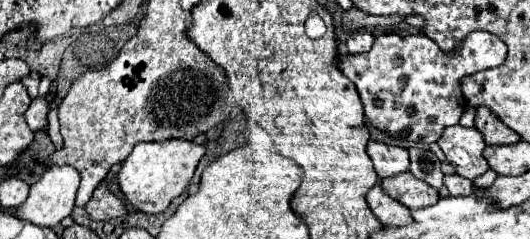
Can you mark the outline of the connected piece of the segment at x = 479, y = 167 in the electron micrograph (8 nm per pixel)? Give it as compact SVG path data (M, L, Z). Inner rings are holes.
M461 125L445 127L437 143L447 155L447 161L455 165L461 177L467 177L473 181L475 177L489 171L489 163L483 157L485 141L477 129L461 127Z

